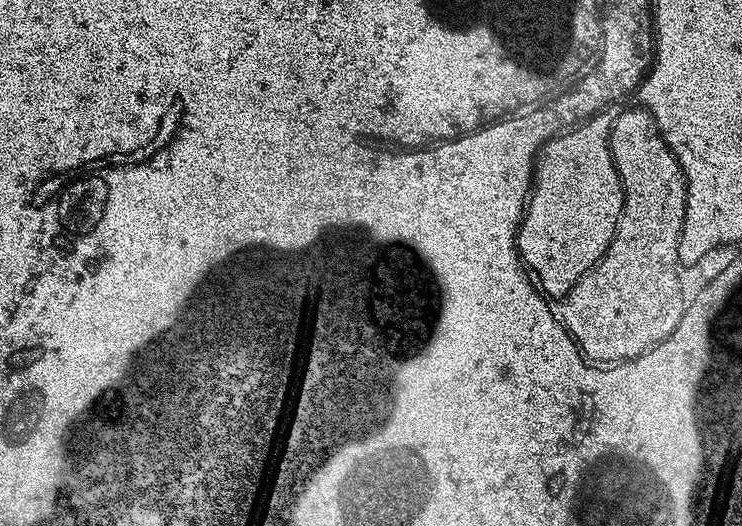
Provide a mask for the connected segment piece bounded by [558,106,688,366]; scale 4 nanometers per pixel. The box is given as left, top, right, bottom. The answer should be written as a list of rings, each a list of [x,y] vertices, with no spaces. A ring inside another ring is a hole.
[[[640,106],[619,112],[613,117],[608,145],[612,161],[624,188],[624,205],[614,238],[604,257],[562,297],[564,309],[558,316],[564,329],[589,361],[611,366],[641,356],[649,348],[663,342],[679,327],[682,291],[676,282],[676,236],[682,224],[681,211],[686,210],[688,189],[680,164],[665,144],[647,109]]]

